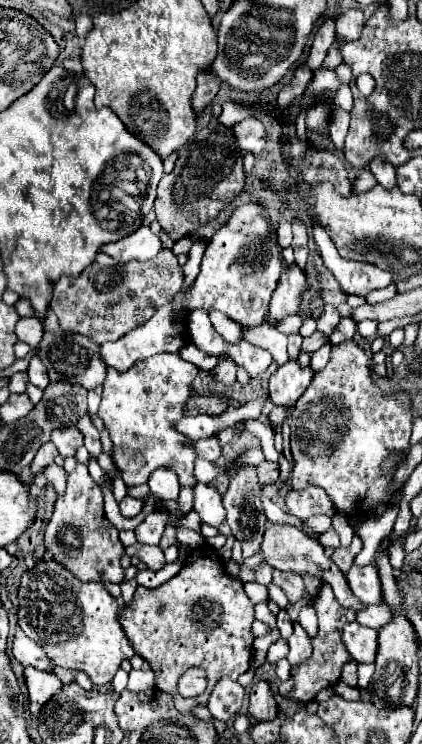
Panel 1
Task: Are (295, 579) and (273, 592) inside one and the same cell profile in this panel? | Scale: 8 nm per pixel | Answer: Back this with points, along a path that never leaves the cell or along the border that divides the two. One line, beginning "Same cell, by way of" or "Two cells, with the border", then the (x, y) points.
Two cells, with the border (272, 583), (278, 585), (286, 593), (286, 596), (288, 597), (290, 604)

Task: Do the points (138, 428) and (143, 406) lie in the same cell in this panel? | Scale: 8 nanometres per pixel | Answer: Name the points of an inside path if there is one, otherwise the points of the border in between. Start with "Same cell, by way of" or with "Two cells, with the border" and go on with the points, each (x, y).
Same cell, by way of (130, 410)

